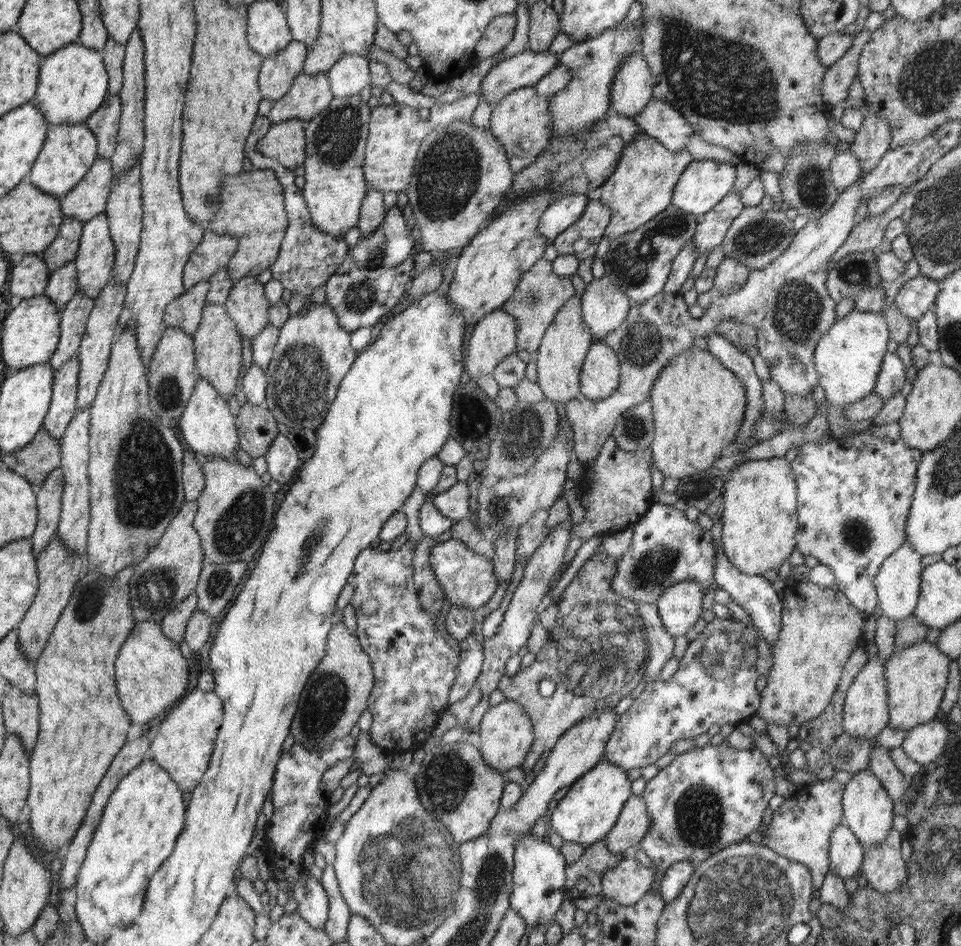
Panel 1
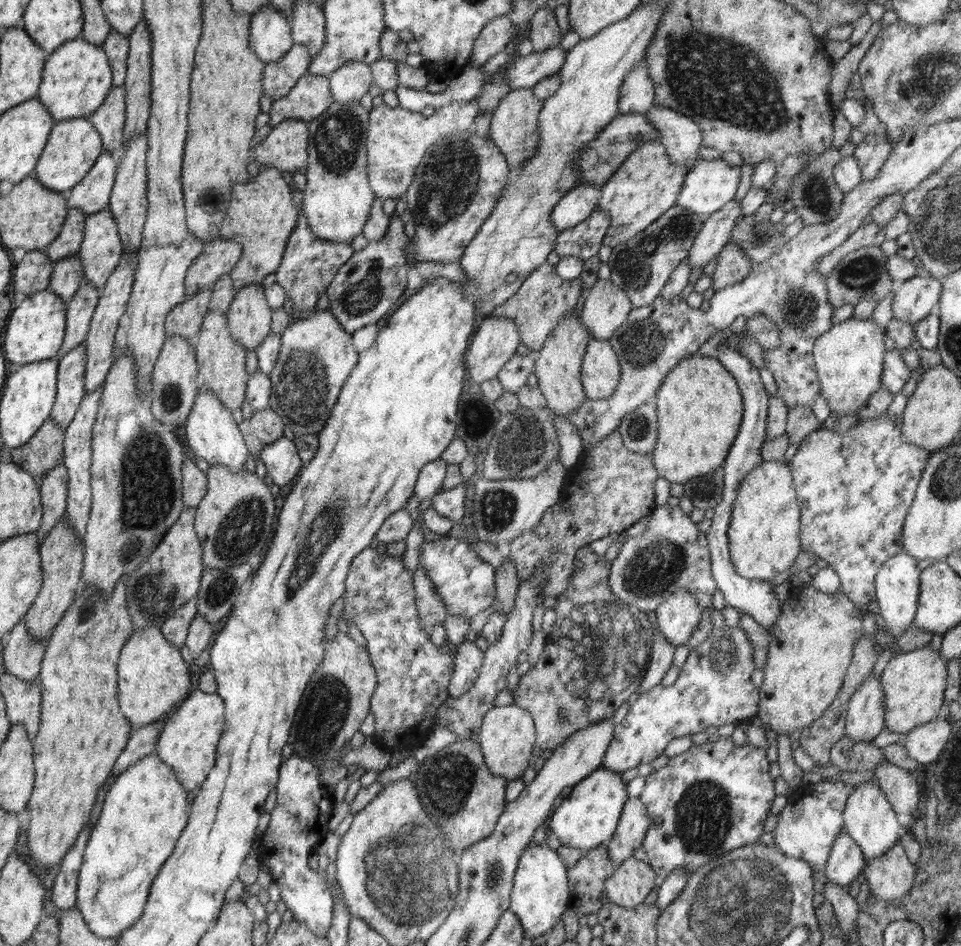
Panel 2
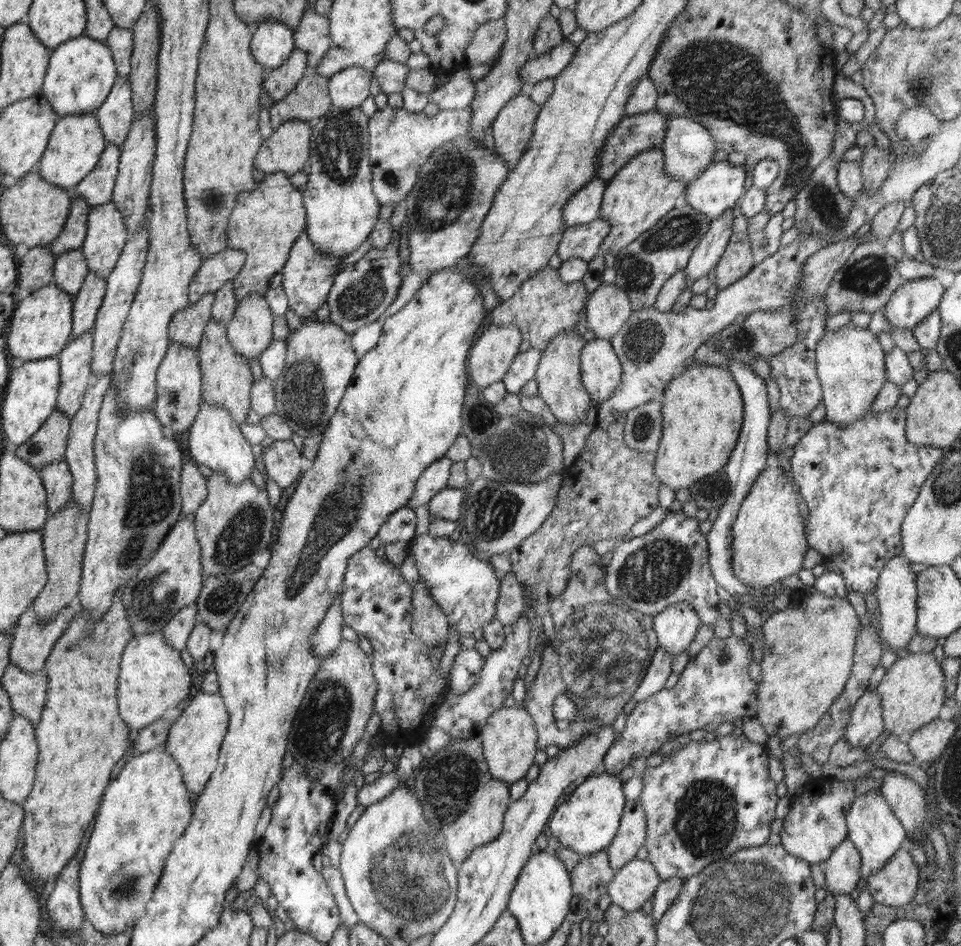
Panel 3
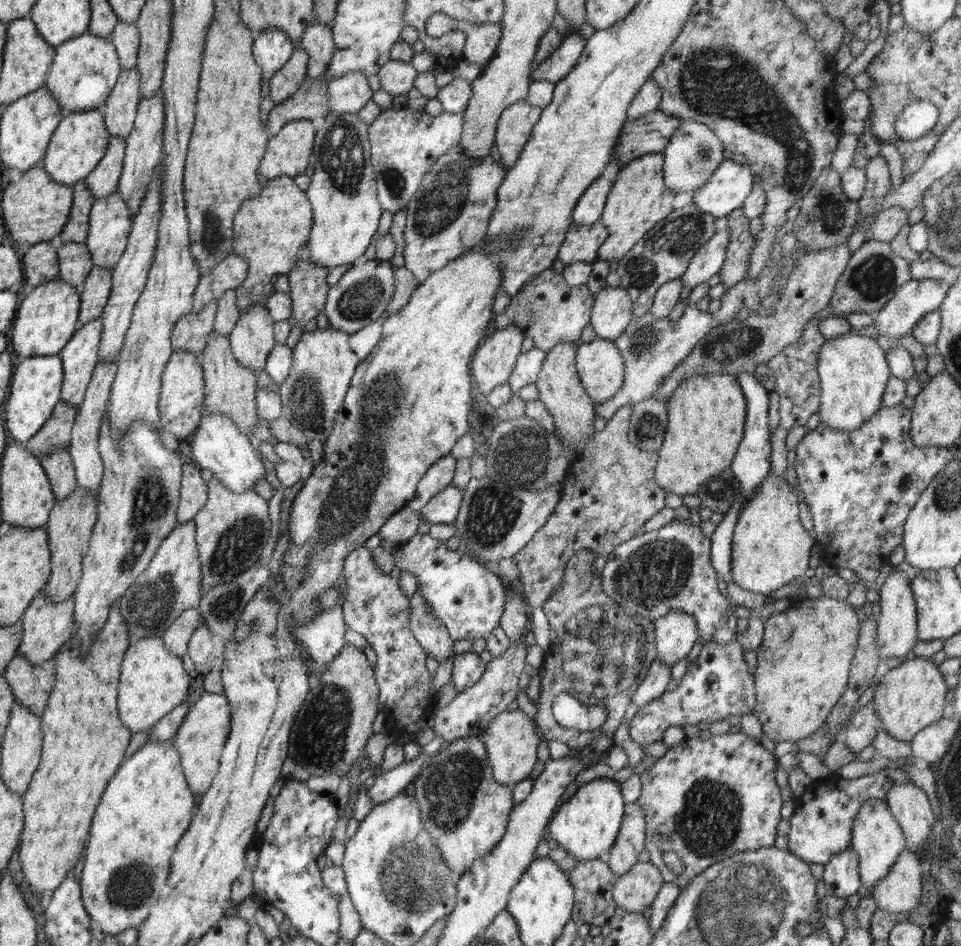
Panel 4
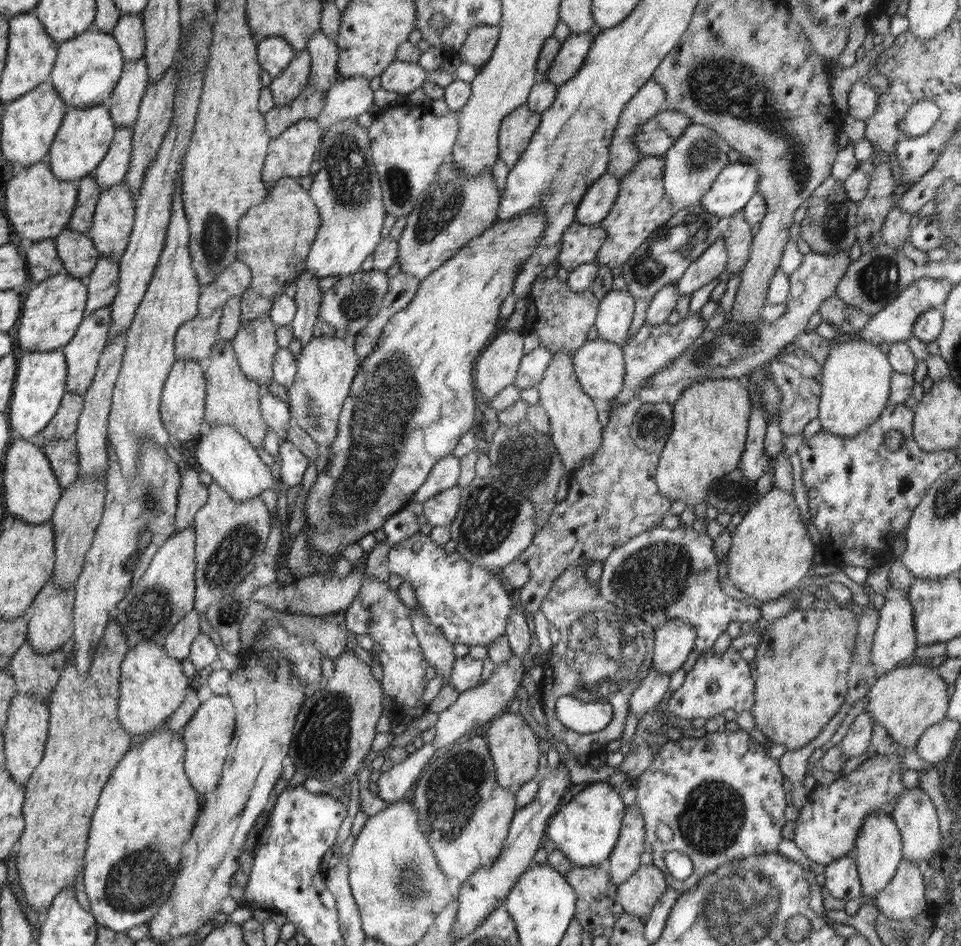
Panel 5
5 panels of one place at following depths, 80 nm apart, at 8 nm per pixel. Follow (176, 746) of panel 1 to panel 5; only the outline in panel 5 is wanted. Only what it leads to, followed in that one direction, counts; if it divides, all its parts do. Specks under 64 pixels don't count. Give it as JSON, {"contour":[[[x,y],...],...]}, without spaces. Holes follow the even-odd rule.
{"contour":[[[212,695],[200,703],[193,717],[181,731],[186,747],[184,770],[194,790],[205,795],[215,789],[222,776],[222,767],[229,745],[234,740],[236,709],[229,696]]]}

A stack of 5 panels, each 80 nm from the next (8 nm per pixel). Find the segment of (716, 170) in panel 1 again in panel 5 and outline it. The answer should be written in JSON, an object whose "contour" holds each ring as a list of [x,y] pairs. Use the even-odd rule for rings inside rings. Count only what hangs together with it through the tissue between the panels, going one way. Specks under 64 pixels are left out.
{"contour":[[[736,159],[720,171],[701,198],[700,204],[706,212],[720,219],[732,216],[742,211],[750,198],[757,193],[760,181],[754,166]]]}

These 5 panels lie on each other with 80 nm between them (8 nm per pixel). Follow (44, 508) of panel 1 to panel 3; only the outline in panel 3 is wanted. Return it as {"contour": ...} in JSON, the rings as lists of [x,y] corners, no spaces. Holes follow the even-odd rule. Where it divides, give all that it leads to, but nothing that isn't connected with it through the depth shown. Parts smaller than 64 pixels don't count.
{"contour":[[[66,460],[46,464],[39,470],[44,489],[46,489],[46,505],[49,514],[64,509],[72,496],[73,477]]]}

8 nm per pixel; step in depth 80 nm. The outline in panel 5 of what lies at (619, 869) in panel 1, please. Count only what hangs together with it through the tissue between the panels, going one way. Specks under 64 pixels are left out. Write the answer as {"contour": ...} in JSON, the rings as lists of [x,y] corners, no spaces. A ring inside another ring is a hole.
{"contour":[[[640,865],[617,886],[617,901],[624,912],[645,919],[667,888],[663,872],[657,866]]]}

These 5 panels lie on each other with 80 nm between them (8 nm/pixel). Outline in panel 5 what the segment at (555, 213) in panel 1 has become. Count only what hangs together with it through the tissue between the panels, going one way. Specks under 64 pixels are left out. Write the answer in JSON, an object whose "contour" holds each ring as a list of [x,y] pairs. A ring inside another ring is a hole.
{"contour":[[[604,173],[586,191],[575,212],[575,220],[584,225],[598,225],[610,212],[620,190],[620,179]]]}

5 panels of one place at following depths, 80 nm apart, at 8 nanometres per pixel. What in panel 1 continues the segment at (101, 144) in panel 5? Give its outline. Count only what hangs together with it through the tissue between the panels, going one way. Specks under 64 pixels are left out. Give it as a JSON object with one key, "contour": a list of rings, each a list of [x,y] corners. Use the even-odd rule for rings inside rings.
{"contour":[[[84,123],[50,126],[46,140],[31,166],[27,180],[42,192],[63,198],[81,181],[81,178],[94,164],[97,159],[97,146],[94,133]]]}

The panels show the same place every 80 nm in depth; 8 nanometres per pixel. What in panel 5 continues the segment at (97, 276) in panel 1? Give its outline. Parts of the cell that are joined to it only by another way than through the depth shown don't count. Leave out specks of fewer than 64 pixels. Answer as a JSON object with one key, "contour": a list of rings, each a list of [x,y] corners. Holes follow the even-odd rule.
{"contour":[[[121,183],[100,193],[87,236],[100,256],[121,260],[135,224],[135,201],[129,186]]]}

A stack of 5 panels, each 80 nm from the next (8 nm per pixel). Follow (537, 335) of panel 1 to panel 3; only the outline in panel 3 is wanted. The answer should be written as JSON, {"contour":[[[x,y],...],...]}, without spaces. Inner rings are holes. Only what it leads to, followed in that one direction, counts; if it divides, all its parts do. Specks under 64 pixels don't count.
{"contour":[[[546,266],[525,280],[510,298],[503,300],[492,310],[492,322],[497,325],[514,325],[531,348],[541,351],[557,334],[576,331],[580,314],[587,305],[585,297],[588,298],[588,295],[582,281],[564,282],[556,269]]]}

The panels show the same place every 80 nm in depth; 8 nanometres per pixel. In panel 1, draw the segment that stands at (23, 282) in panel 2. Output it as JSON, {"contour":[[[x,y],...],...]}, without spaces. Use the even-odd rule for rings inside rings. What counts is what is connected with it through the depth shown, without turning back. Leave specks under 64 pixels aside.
{"contour":[[[26,254],[20,262],[12,265],[9,273],[9,291],[12,296],[26,299],[44,295],[50,276],[44,258],[39,258],[36,254]]]}

